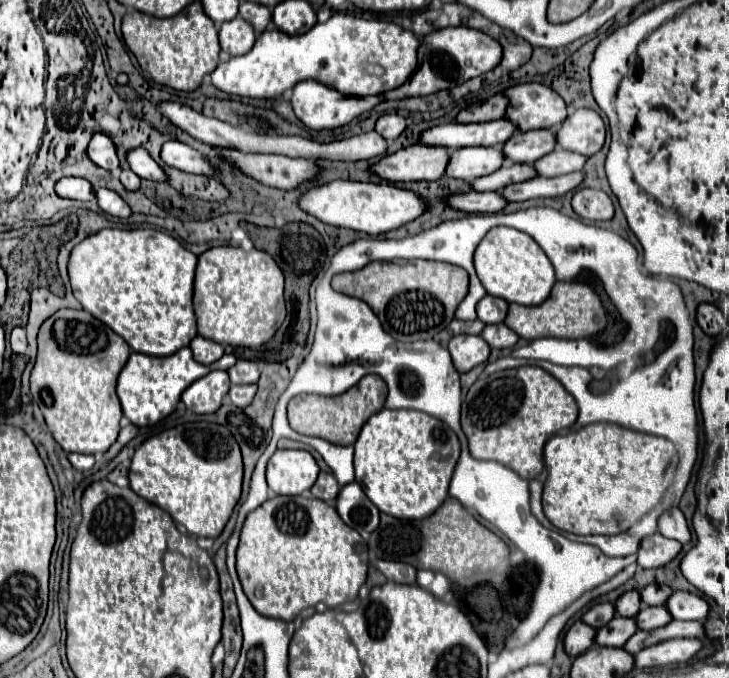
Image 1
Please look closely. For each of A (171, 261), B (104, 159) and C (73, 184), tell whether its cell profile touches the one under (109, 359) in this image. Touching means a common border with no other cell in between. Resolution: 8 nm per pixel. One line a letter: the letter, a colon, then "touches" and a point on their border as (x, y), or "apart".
A: touches (109, 327)
B: apart
C: apart

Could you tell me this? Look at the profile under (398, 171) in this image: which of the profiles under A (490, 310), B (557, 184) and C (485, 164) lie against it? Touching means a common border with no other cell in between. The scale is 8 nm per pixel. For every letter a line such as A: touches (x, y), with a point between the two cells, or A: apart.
A: apart
B: apart
C: touches (446, 164)

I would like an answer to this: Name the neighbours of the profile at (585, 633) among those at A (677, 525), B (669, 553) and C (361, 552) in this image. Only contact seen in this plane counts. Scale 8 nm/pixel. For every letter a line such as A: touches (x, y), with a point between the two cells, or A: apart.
A: apart
B: apart
C: apart

